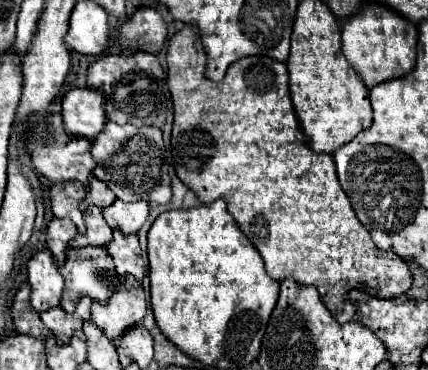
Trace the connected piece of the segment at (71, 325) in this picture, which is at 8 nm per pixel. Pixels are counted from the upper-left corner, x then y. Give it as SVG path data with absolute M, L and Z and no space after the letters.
M82 296L72 314L64 312L60 306L56 306L46 312L40 312L40 318L42 318L44 326L62 342L68 342L72 336L80 336L84 340L82 322L90 320L90 304L92 304L92 300L88 296Z

